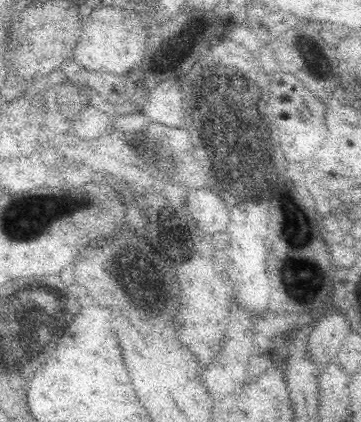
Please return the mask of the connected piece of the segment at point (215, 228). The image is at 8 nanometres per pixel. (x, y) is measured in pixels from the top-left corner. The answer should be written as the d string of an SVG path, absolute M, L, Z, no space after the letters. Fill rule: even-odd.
M189 190L187 210L195 220L201 218L197 222L203 232L213 234L213 232L223 232L227 228L227 222L229 222L227 208L223 200L211 190Z

